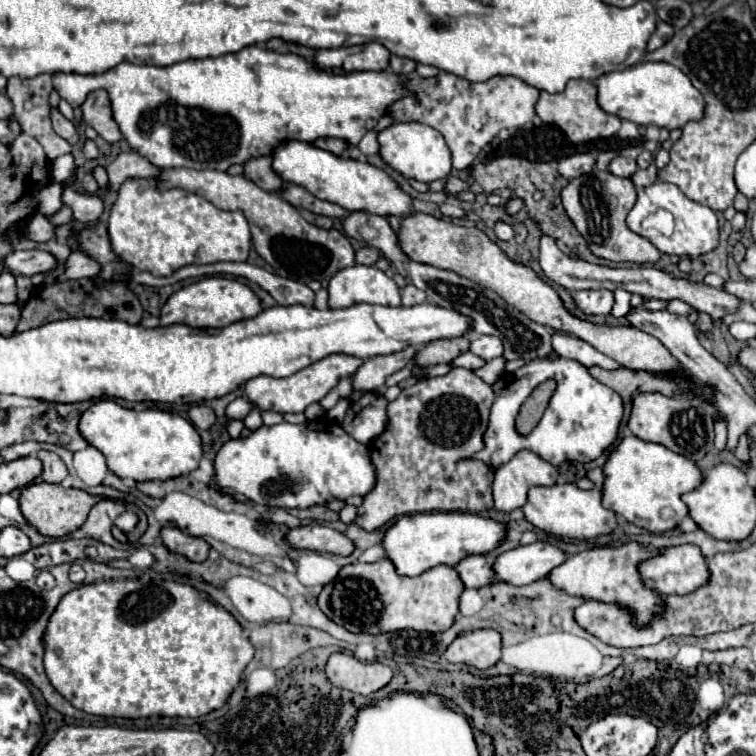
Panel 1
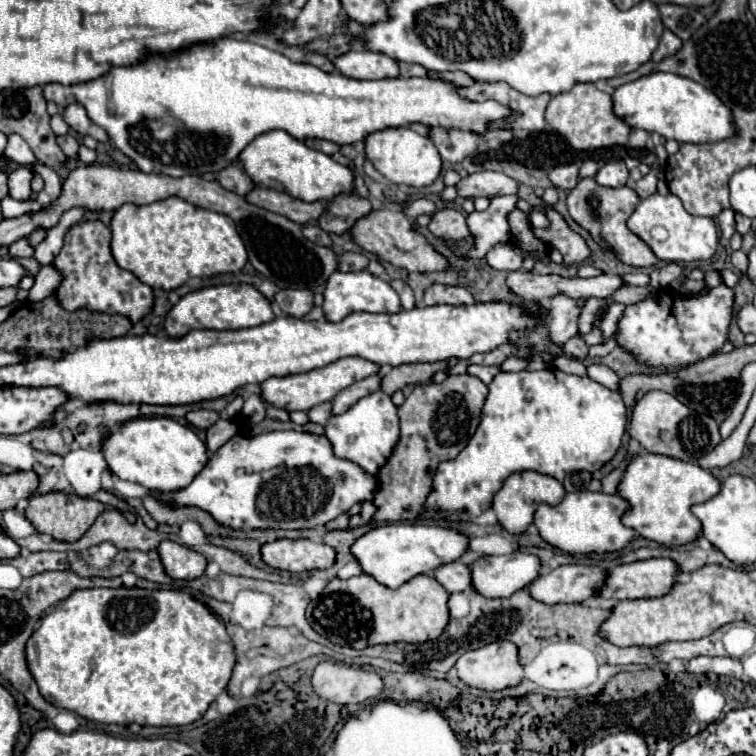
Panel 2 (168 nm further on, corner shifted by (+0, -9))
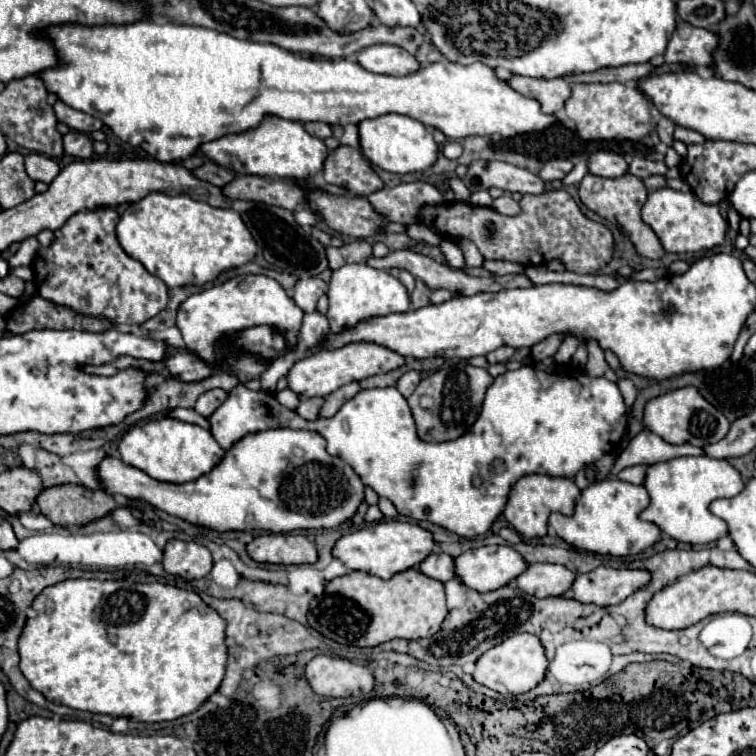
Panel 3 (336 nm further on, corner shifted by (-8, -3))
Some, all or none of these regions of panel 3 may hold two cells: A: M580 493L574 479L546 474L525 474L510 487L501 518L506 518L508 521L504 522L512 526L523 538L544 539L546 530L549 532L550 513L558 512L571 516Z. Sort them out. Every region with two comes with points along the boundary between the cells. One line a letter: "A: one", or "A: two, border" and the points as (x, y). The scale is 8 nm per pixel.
A: one

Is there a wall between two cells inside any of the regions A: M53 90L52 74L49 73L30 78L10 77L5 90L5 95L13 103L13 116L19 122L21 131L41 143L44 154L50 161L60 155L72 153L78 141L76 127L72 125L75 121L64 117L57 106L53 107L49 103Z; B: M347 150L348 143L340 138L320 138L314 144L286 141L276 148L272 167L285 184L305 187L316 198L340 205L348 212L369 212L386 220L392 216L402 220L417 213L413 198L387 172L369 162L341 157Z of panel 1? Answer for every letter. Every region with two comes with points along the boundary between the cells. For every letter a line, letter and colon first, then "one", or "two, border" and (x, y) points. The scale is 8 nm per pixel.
A: two, border (51, 106), (49, 117), (53, 129), (74, 147)
B: two, border (312, 144), (326, 150), (340, 156)

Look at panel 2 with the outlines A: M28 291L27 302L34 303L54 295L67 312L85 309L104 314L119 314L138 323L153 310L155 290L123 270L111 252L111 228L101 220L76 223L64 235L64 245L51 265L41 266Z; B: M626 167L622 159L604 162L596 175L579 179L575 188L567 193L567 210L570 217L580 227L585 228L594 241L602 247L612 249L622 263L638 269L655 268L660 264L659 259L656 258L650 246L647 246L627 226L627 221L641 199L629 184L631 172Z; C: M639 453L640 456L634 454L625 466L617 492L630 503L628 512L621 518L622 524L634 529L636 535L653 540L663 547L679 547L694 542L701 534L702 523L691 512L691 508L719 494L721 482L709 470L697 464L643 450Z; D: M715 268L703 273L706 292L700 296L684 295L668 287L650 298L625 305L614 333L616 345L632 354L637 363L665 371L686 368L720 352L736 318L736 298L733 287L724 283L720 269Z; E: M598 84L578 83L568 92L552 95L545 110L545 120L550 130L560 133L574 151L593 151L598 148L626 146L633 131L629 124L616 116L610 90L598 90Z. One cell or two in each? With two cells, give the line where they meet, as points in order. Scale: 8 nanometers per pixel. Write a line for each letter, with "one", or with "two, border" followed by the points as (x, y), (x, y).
A: two, border (51, 265), (61, 274), (61, 280), (53, 294)
B: two, border (593, 177), (601, 185), (615, 187), (628, 184)
C: one
D: one
E: one

